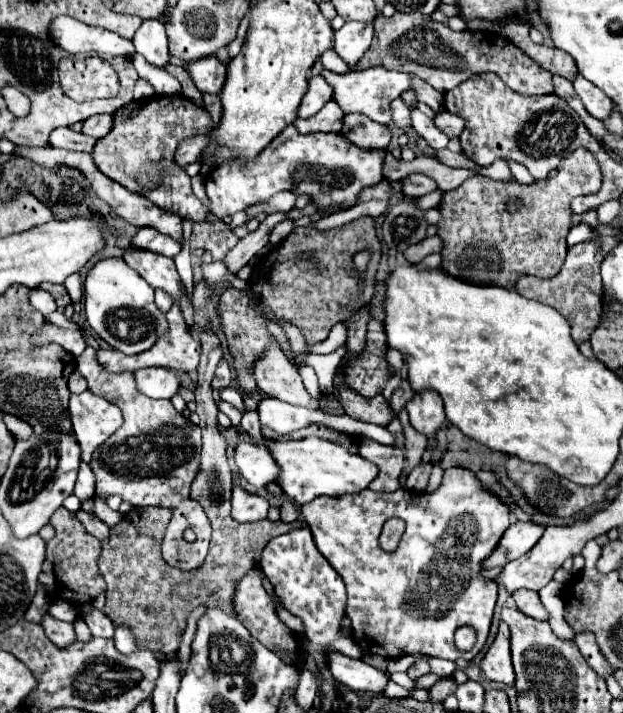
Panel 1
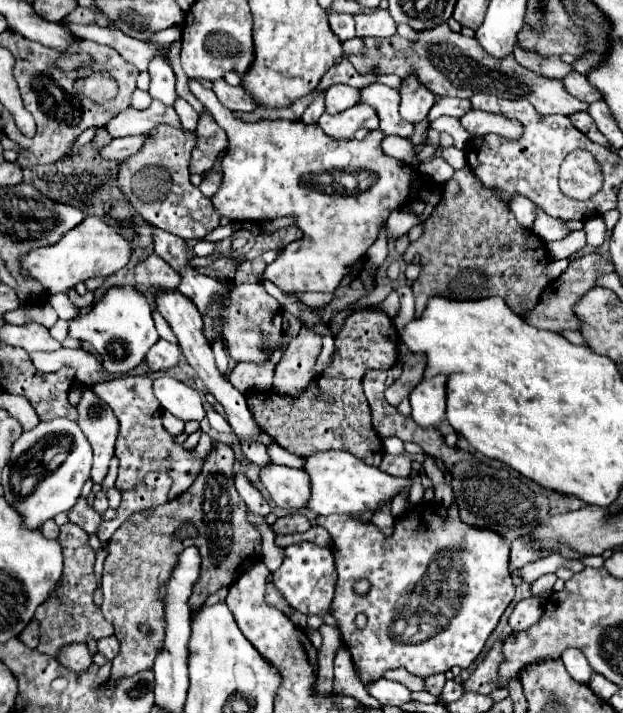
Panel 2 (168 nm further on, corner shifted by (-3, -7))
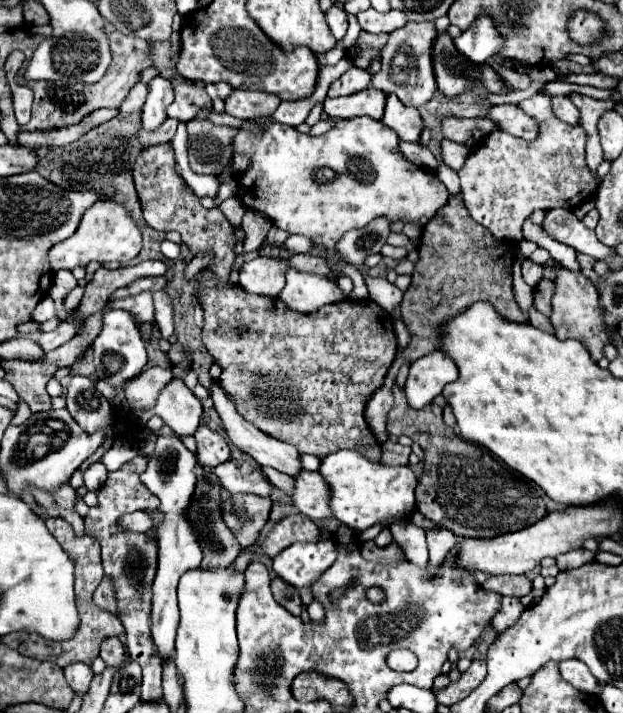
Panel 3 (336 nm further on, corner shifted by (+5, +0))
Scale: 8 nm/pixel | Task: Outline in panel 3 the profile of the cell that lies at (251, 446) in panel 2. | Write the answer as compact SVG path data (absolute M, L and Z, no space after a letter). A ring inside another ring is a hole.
M261 467L260 469L273 486L284 491L288 496L292 494L295 484L292 477L279 472L272 467Z

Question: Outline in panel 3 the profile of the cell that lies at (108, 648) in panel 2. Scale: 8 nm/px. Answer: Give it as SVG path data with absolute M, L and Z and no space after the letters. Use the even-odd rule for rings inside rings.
M108 637L102 643L100 657L104 659L104 663L108 667L118 667L118 665L122 665L122 663L128 661L128 651L126 651L126 645L118 637Z

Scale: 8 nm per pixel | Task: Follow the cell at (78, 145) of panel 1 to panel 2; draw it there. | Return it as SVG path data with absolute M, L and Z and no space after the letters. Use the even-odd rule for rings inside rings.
M130 136L130 138L118 138L110 144L102 146L100 156L106 160L126 160L132 156L140 146L144 144L144 136Z

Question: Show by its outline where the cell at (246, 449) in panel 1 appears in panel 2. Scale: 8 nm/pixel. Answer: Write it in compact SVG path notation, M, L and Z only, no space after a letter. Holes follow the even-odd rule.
M266 464L260 468L260 482L278 508L304 508L310 496L310 478L298 468Z

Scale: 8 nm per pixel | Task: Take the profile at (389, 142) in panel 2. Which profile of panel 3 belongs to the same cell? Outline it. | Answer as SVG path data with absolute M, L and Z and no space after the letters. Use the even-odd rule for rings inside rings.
M402 141L400 143L400 151L404 153L404 157L408 161L412 161L414 165L422 167L422 169L428 169L428 171L438 171L438 159L432 155L432 151L428 147L422 147L422 145L416 145L416 143L406 143Z

